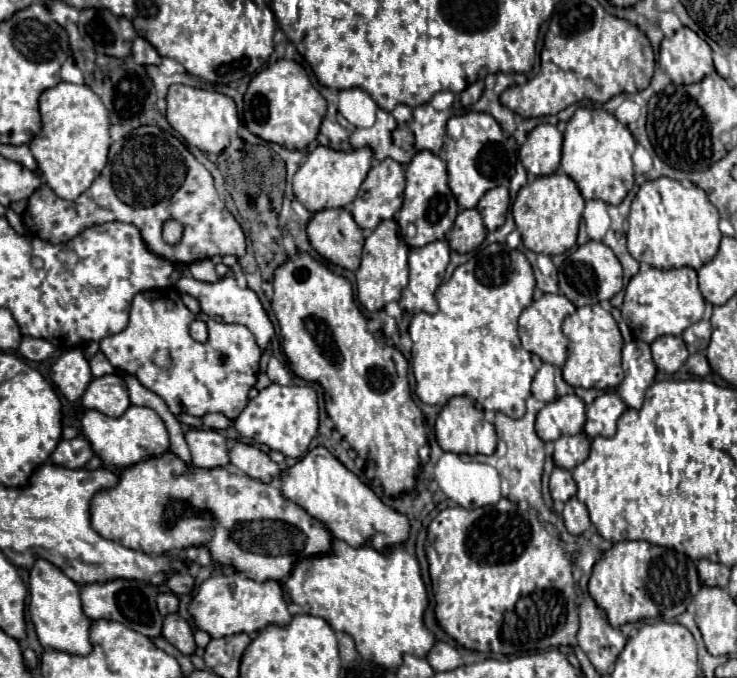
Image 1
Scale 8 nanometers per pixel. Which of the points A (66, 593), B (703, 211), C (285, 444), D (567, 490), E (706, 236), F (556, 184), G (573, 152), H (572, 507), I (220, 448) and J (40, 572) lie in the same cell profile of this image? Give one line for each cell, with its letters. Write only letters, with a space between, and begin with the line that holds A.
A J
B E
C
D
F
G
H
I

